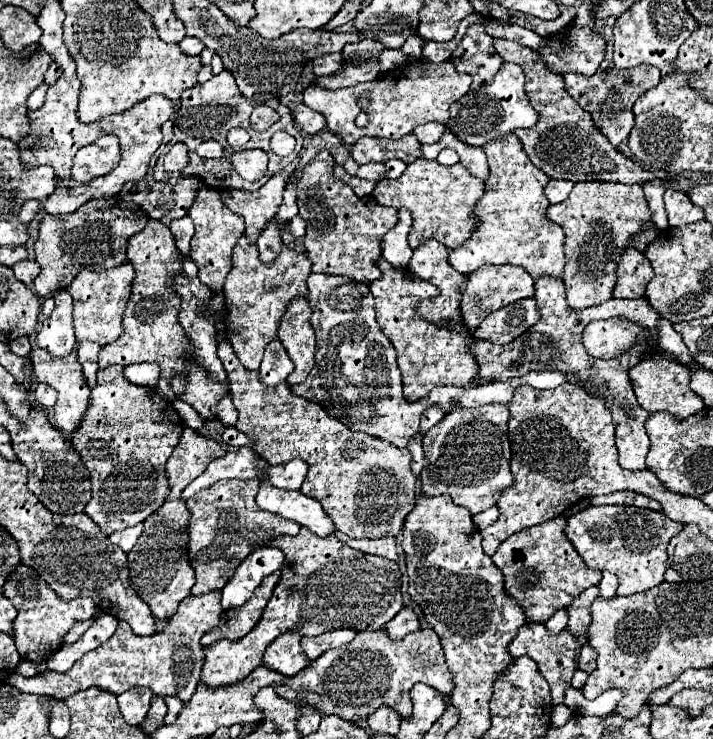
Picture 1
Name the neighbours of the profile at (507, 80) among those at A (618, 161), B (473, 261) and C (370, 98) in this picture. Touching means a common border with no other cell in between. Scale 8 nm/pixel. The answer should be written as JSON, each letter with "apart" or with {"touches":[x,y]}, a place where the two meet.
{"A":{"touches":[526,95]},"B":{"touches":[497,137]},"C":{"touches":[453,103]}}

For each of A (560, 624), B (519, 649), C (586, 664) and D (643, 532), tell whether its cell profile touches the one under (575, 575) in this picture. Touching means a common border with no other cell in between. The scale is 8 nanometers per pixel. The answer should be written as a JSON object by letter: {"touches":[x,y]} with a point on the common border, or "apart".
{"A":{"touches":[553,613]},"B":{"touches":[536,621]},"C":"apart","D":{"touches":[576,549]}}

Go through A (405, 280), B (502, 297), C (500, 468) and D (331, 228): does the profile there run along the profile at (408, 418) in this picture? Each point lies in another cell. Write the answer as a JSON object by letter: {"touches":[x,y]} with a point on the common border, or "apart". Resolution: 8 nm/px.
{"A":{"touches":[396,356]},"B":"apart","C":{"touches":[474,407]},"D":{"touches":[340,275]}}

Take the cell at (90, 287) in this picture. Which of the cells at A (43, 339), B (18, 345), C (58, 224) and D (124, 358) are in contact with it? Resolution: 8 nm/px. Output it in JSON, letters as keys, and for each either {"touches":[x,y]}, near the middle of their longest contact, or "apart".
{"A":{"touches":[72,315]},"B":"apart","C":{"touches":[93,270]},"D":{"touches":[126,304]}}

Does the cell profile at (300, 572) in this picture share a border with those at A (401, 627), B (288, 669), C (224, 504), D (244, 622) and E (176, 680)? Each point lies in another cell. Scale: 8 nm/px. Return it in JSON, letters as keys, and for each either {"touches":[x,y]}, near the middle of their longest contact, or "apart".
{"A":{"touches":[395,615]},"B":{"touches":[277,638]},"C":{"touches":[284,535]},"D":{"touches":[256,622]},"E":{"touches":[202,665]}}

